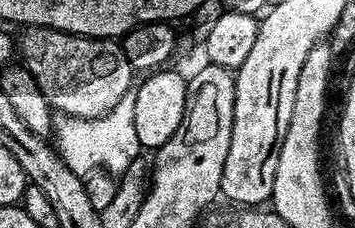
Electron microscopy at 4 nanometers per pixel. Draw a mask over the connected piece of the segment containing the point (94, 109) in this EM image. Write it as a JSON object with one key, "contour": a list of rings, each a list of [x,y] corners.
{"contour":[[[29,26],[23,27],[21,32],[22,37],[19,35],[16,40],[21,63],[30,71],[32,78],[36,78],[36,86],[40,86],[44,98],[50,103],[55,113],[89,120],[100,118],[108,114],[108,110],[112,110],[112,106],[116,106],[116,102],[120,102],[120,98],[124,98],[124,94],[131,91],[135,83],[134,68],[128,62],[128,58],[124,58],[124,50],[117,39],[74,36],[71,32],[61,32],[55,28],[31,28]]]}

